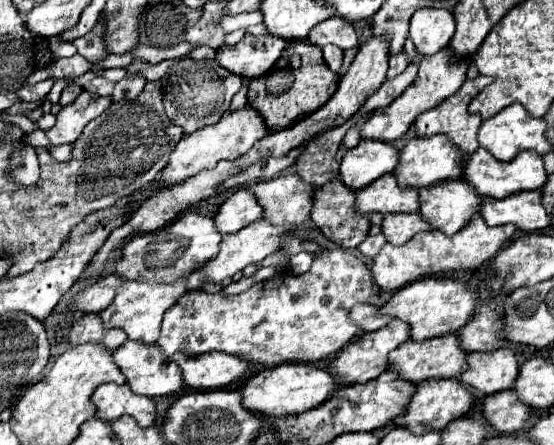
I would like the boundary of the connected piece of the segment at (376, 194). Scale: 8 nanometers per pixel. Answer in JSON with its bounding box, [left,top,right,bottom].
[357,174,419,214]

